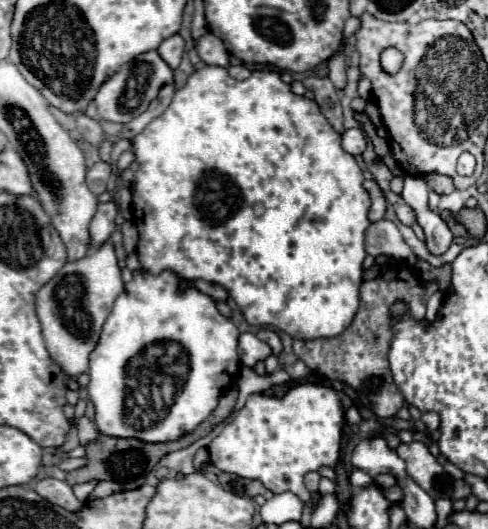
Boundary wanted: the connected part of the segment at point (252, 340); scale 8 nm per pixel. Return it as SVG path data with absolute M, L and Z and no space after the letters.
M242 333L238 337L238 351L240 351L240 361L248 367L254 367L254 363L264 361L268 355L272 355L272 349L262 343L254 333Z

